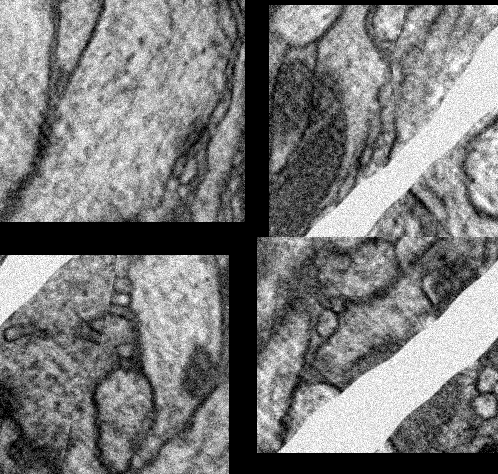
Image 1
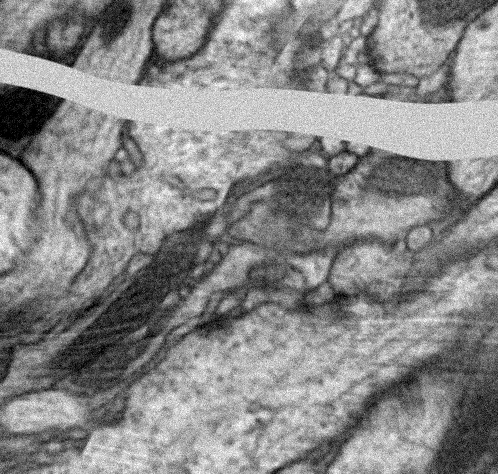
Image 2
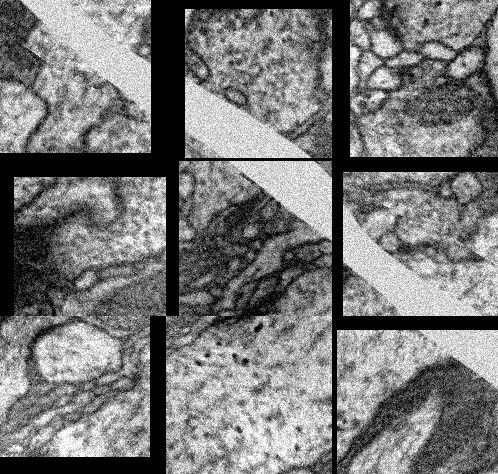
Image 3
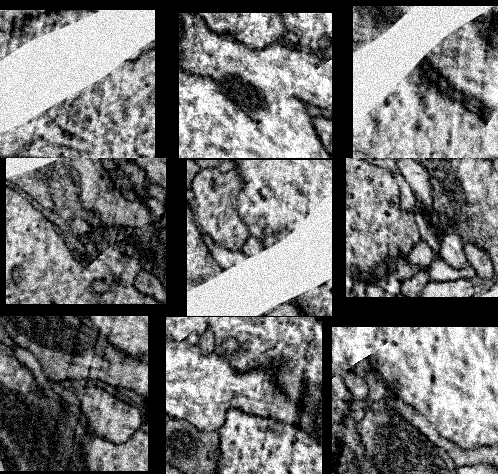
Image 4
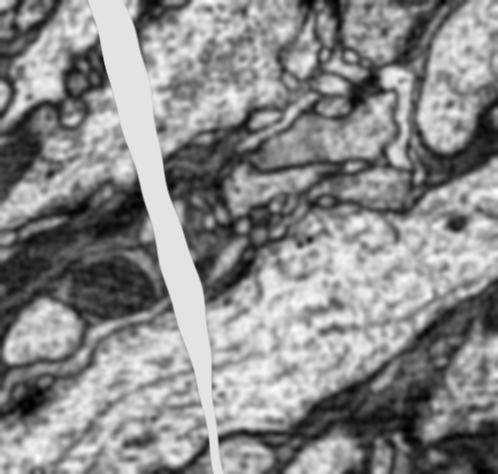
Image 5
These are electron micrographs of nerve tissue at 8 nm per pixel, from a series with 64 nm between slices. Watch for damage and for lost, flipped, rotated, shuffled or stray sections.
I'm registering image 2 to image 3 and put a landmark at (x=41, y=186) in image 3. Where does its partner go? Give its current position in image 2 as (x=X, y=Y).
(x=15, y=247)

